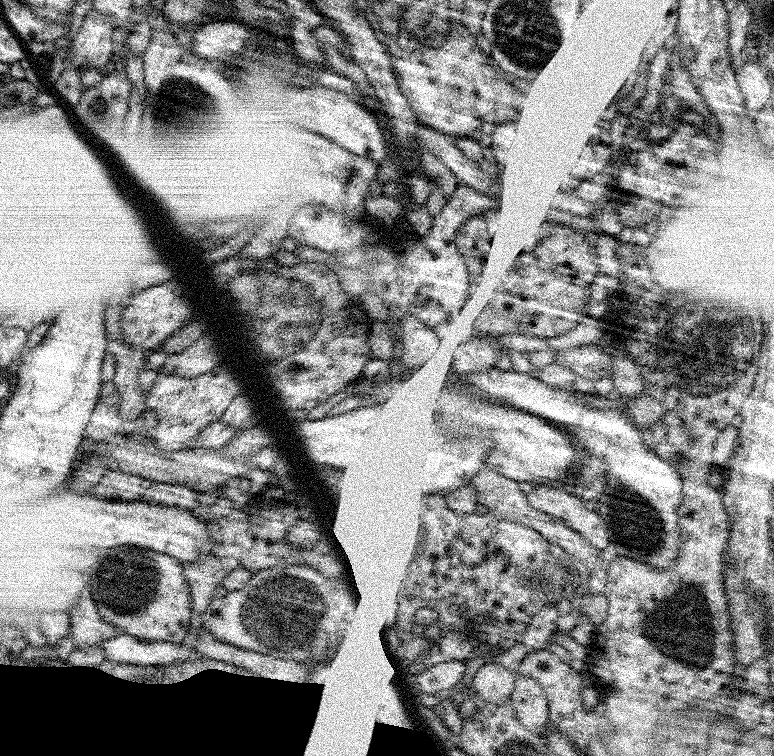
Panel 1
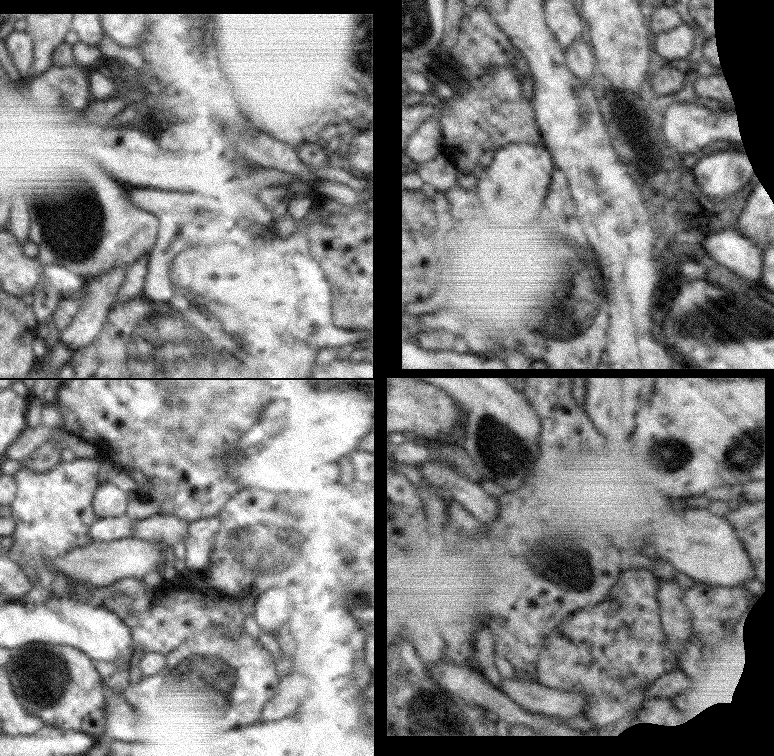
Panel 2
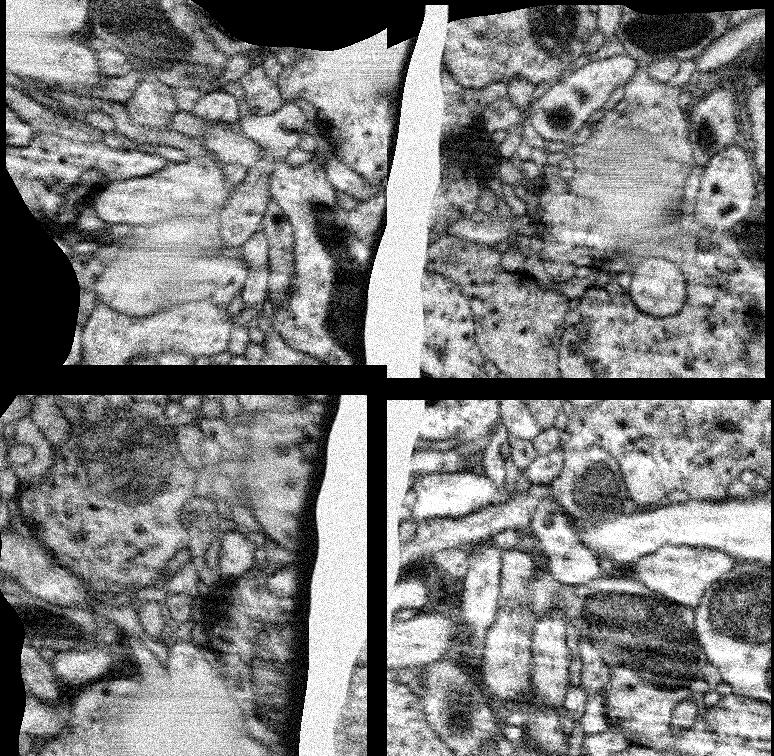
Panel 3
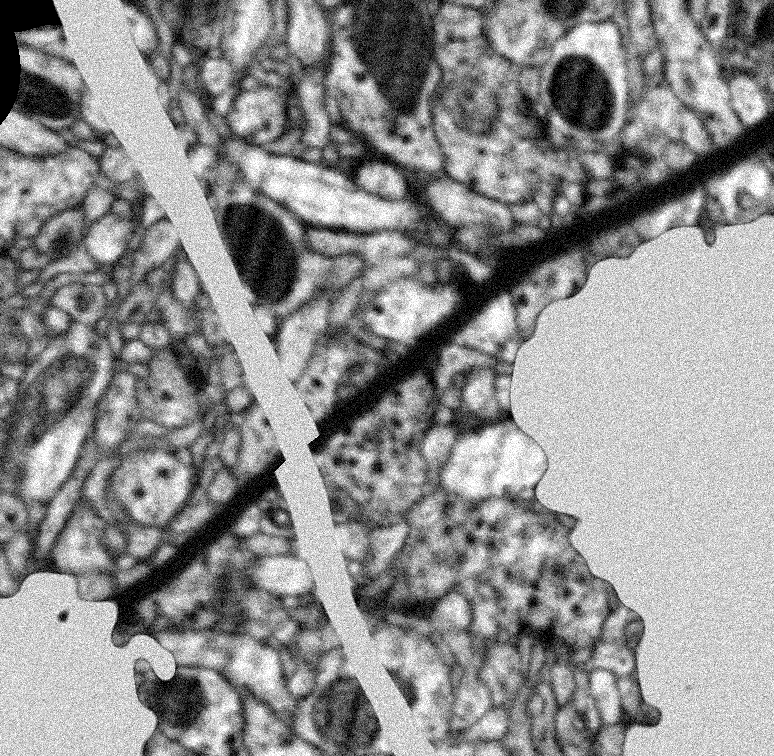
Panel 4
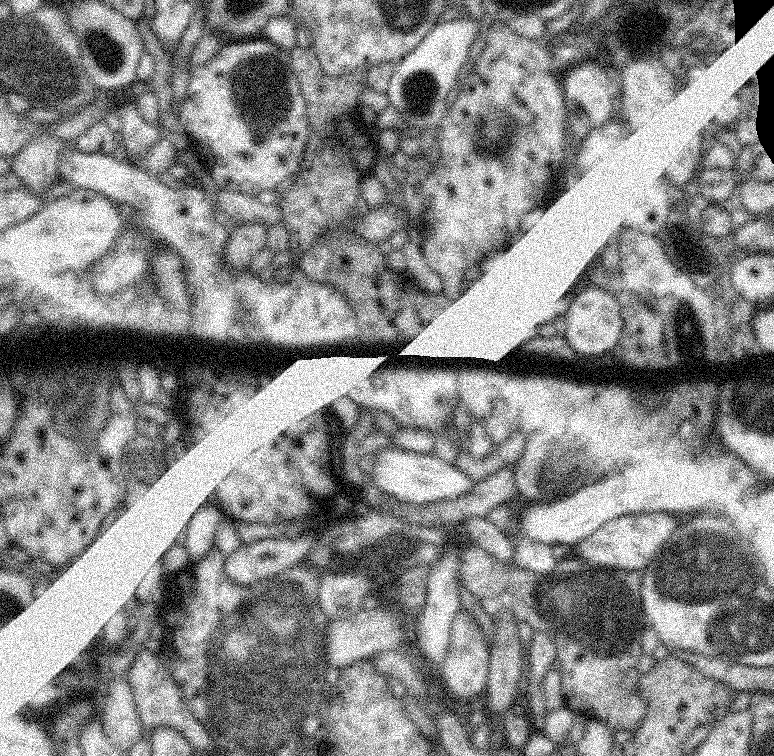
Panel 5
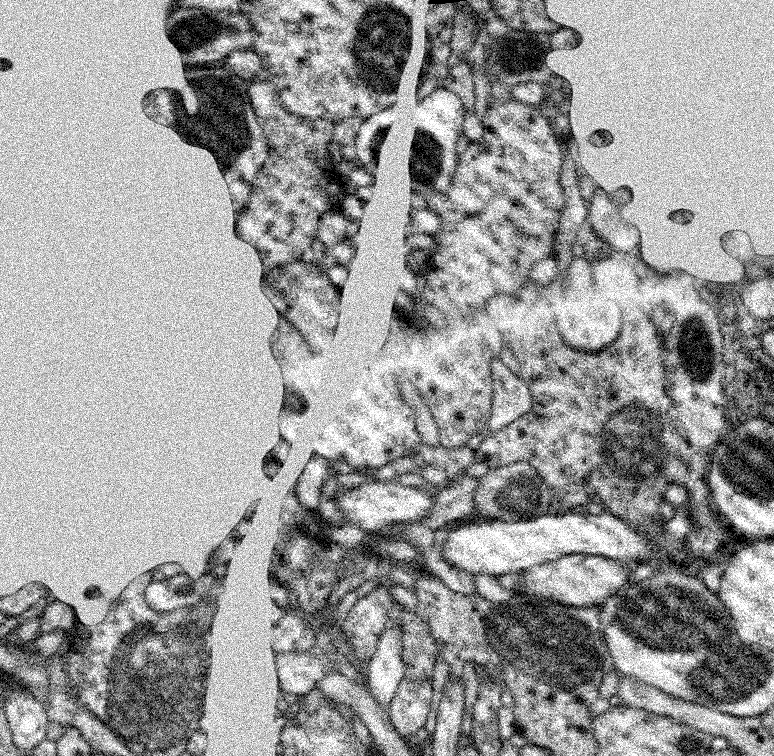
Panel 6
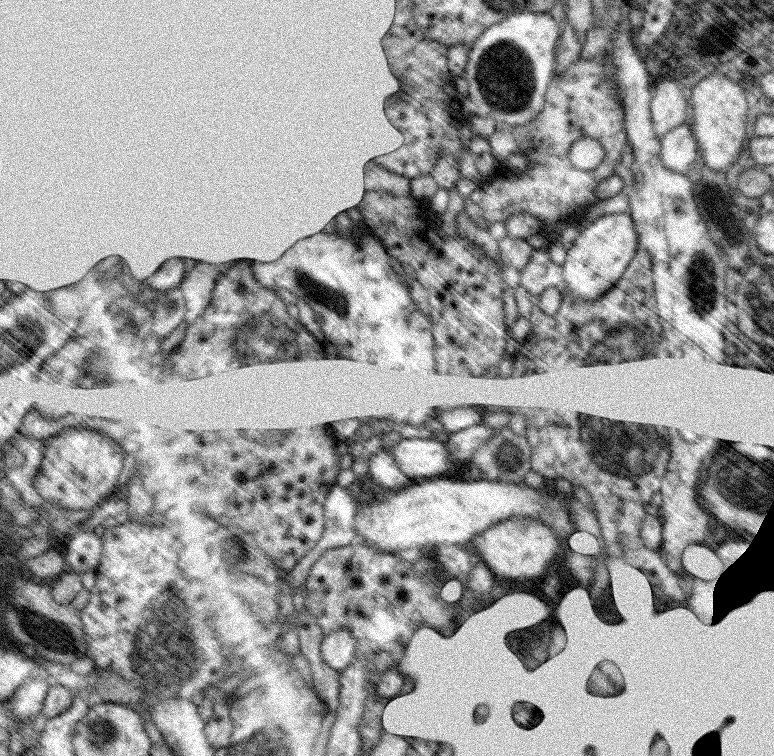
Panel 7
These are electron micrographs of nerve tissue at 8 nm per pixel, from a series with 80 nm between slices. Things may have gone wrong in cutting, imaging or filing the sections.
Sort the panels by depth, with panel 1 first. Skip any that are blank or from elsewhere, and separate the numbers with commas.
1, 2, 4, 7, 6, 5, 3

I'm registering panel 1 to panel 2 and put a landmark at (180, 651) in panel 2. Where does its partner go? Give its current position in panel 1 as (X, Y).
(269, 570)

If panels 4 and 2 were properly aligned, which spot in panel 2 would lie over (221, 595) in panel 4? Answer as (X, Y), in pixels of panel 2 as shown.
(85, 576)

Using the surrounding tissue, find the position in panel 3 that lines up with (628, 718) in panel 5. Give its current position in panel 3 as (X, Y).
(685, 750)

